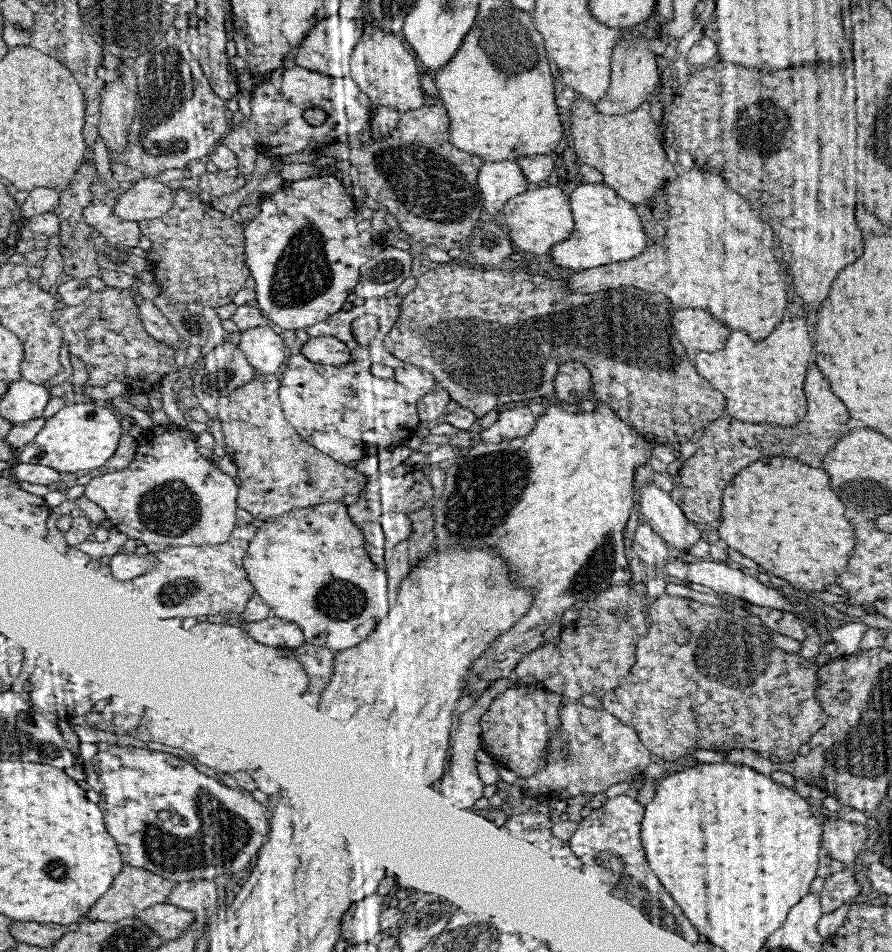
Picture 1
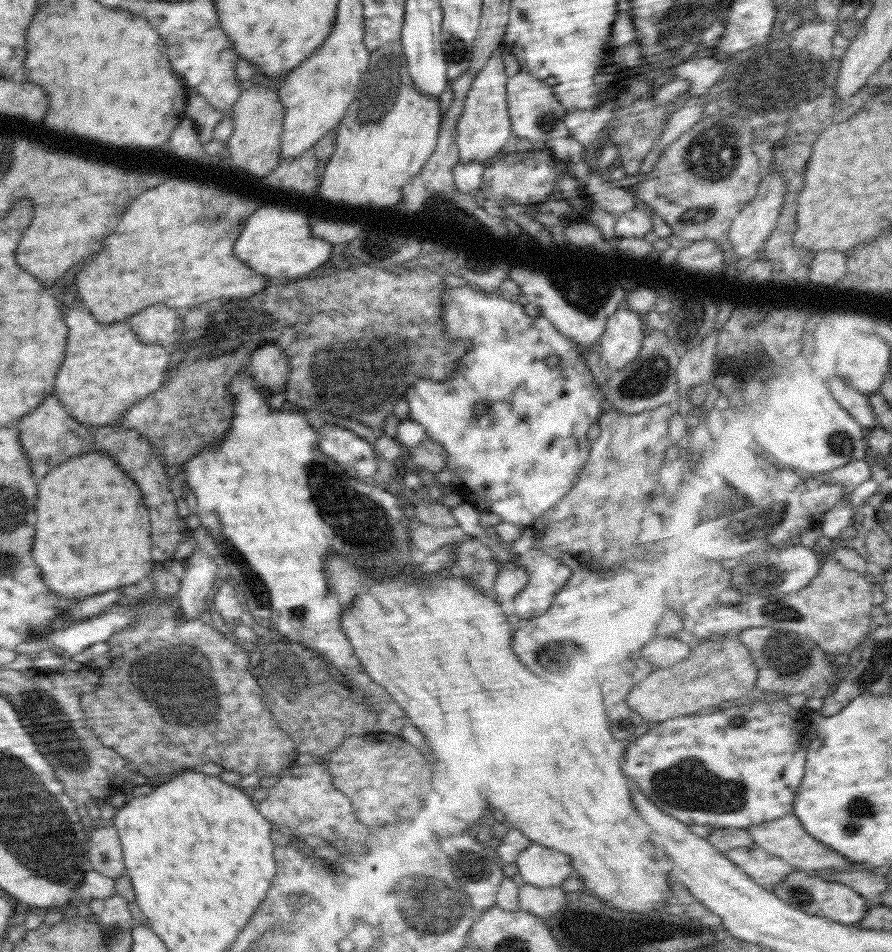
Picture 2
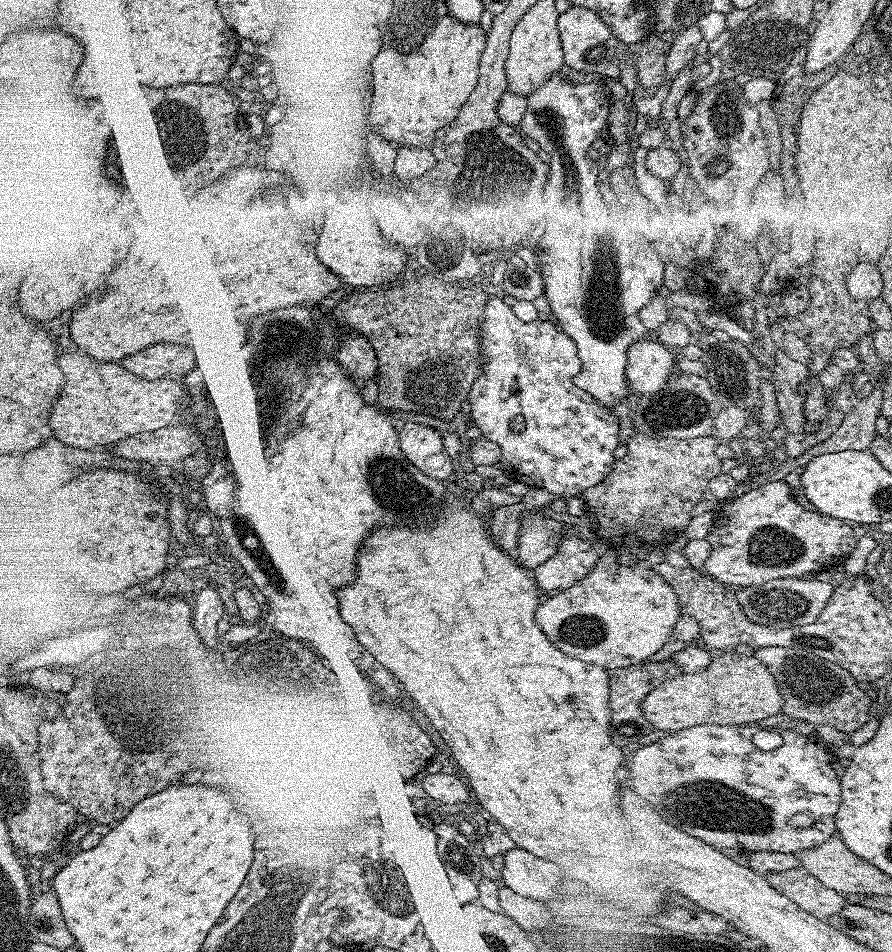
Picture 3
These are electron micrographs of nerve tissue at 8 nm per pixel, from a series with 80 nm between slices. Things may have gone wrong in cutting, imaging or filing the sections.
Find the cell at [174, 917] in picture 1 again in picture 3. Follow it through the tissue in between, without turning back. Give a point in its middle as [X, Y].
[797, 886]

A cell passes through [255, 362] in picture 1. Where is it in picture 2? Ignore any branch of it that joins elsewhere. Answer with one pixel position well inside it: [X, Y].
[622, 341]

